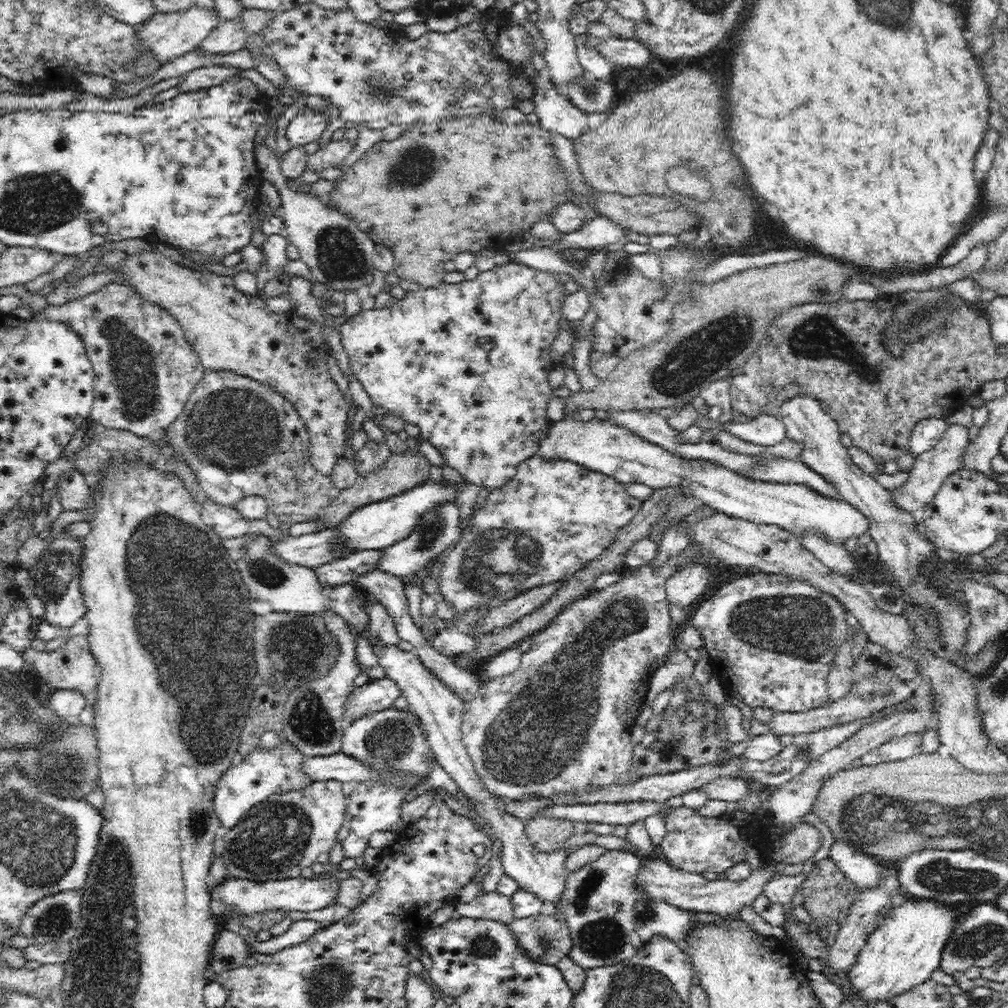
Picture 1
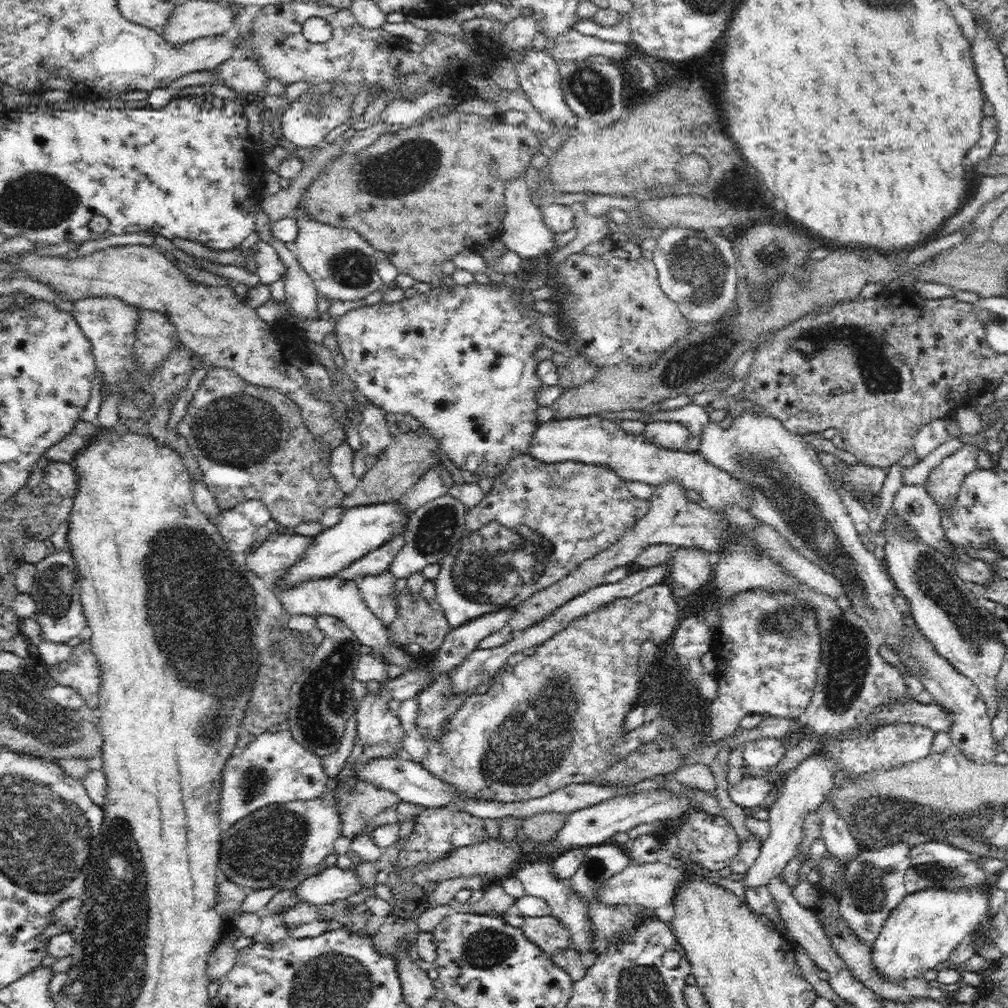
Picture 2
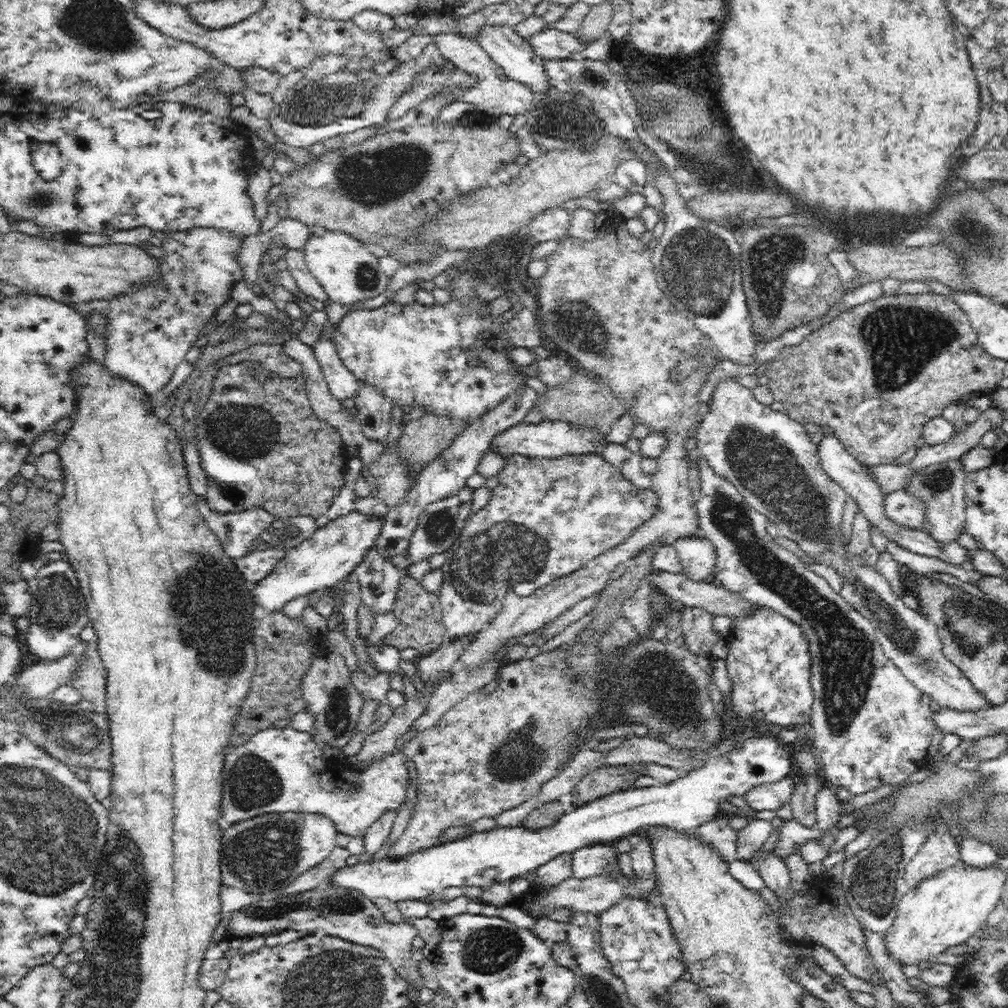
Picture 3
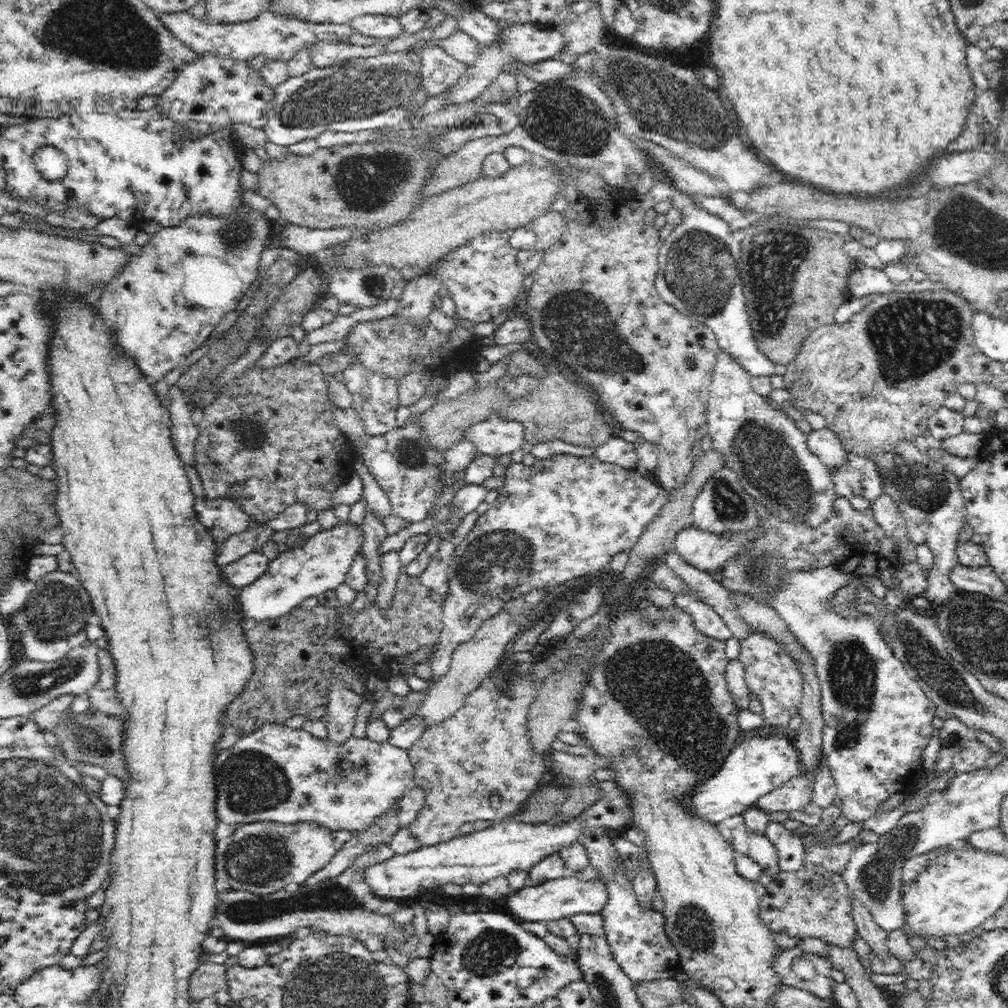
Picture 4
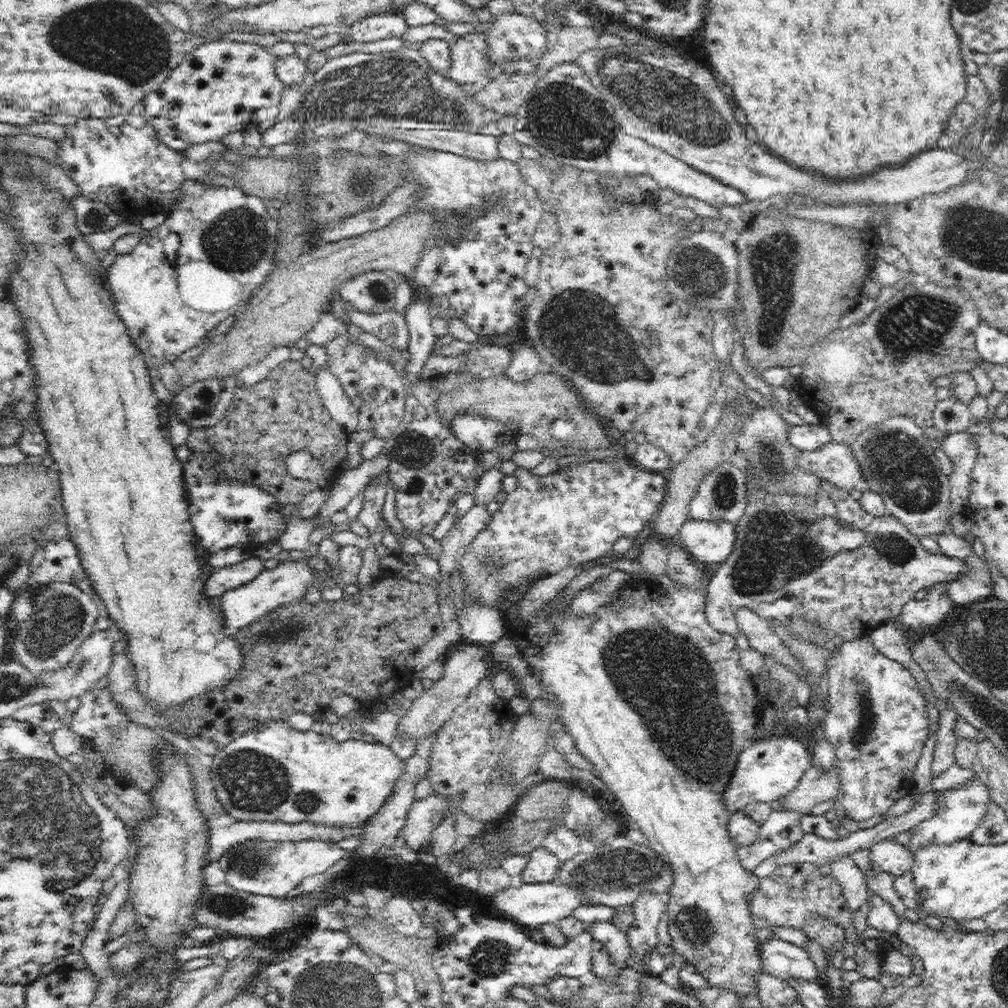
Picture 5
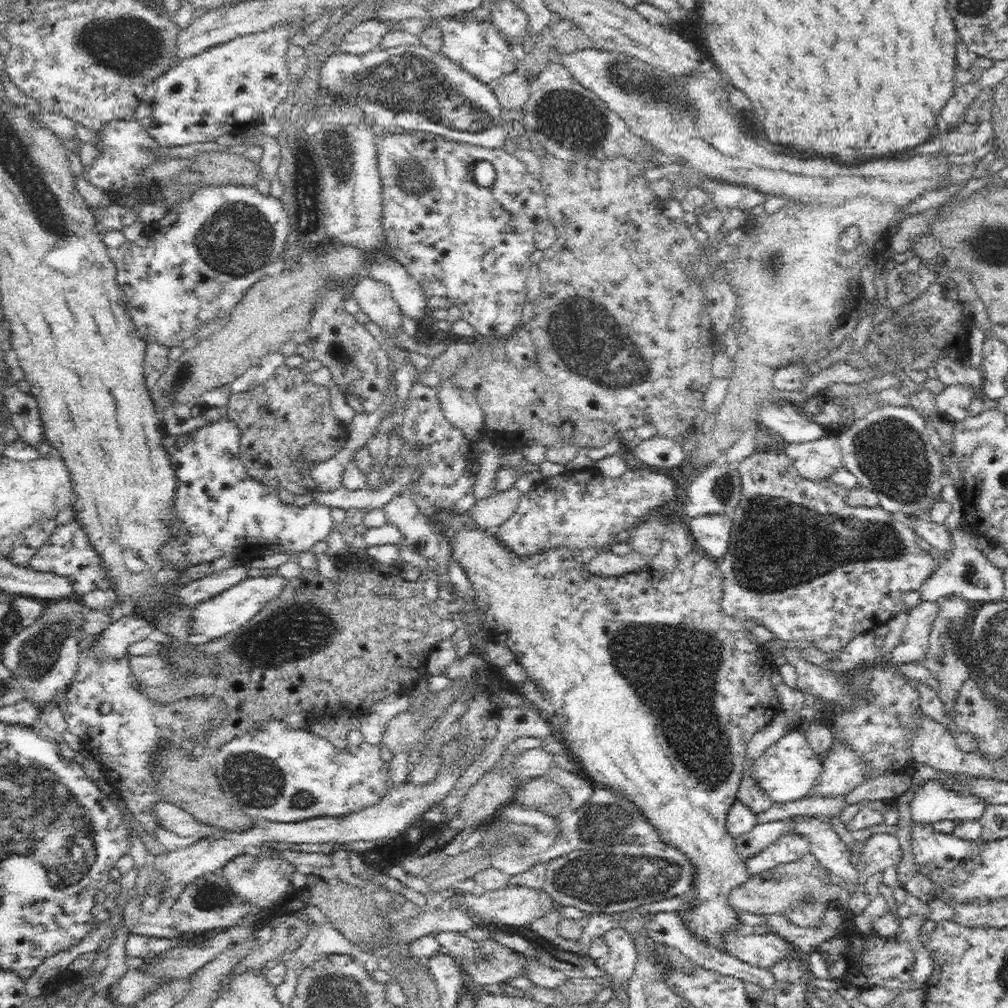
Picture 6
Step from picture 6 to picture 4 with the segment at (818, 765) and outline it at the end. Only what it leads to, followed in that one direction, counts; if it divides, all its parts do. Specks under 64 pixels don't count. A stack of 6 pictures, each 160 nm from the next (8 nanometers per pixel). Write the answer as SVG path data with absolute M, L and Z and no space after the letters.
M754 736L741 740L727 763L714 780L708 780L694 800L696 813L716 824L723 824L743 813L764 796L783 788L790 780L803 772L802 756L795 741L788 738Z

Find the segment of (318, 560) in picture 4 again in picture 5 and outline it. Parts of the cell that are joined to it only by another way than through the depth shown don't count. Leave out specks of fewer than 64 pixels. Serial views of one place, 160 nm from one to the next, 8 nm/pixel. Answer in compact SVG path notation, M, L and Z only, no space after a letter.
M287 557L280 558L280 563L275 569L264 569L256 578L238 588L228 589L222 595L220 605L217 606L217 610L220 611L221 630L227 637L232 636L236 630L240 630L246 624L252 624L268 610L303 596L308 585L317 586L315 580L315 575L304 562L294 562Z

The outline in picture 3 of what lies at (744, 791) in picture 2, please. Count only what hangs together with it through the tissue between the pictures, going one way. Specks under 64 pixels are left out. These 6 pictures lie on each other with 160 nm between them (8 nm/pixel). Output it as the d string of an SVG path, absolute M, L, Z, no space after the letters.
M784 778L776 784L764 784L746 796L747 804L758 812L764 810L776 811L785 804L791 804L792 796L796 790L794 780Z

